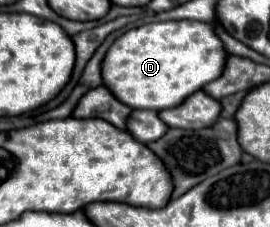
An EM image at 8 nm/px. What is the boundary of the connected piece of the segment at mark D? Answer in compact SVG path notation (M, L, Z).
M161 21L121 35L105 55L105 85L133 109L171 109L221 77L227 61L223 41L203 21Z

